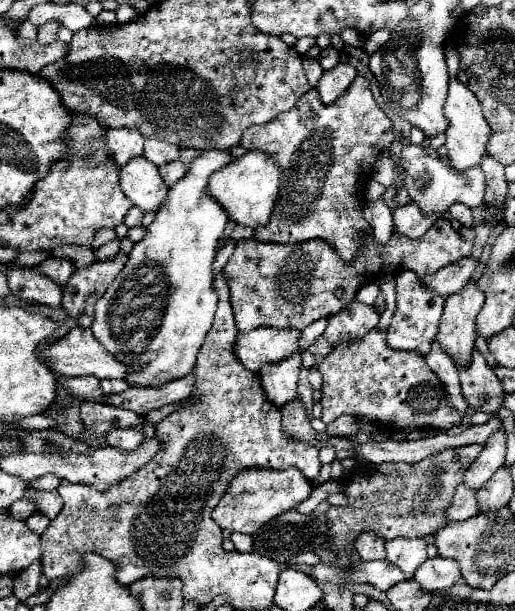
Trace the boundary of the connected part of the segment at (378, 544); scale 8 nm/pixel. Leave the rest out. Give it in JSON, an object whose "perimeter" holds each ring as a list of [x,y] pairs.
{"perimeter":[[[374,531],[360,533],[354,541],[354,547],[356,547],[356,551],[362,559],[382,559],[382,557],[386,557],[384,539],[380,535],[376,535]]]}

